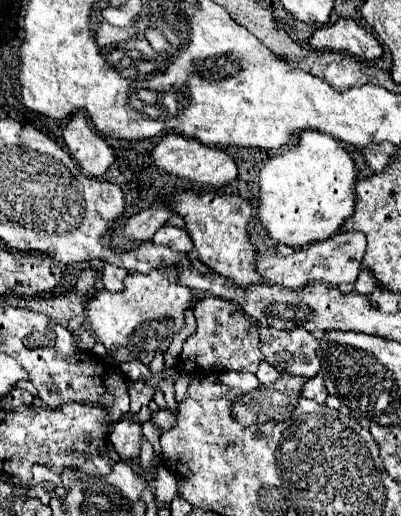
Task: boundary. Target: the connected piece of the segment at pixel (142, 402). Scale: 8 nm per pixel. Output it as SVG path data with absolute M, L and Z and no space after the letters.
M136 380L132 382L128 394L130 394L130 412L136 414L142 406L148 406L148 402L154 398L154 388L148 386L146 380Z

